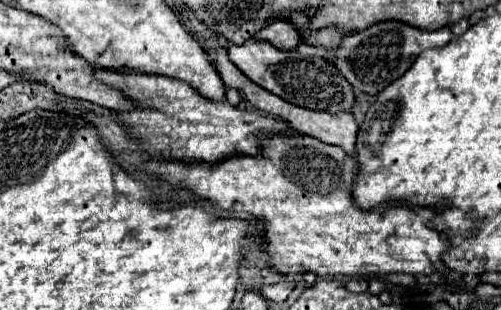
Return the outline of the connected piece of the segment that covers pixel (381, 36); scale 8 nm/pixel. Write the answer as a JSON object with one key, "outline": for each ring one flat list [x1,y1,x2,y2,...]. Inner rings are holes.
{"outline":[[379,22,363,32,345,36,341,40,341,46,337,46,337,54,325,54,325,50,321,50,319,46,315,48,303,42,300,42,294,50,303,56,317,56,325,60,331,58,335,66,339,68,339,72,351,82,355,90,375,96,385,86,389,86,389,82,395,82,397,78,401,78,401,74,405,74,405,70,413,66,413,60,417,58,417,54,421,54,421,50,445,46,451,38,453,34,449,28,427,32,427,30,419,30,403,22]]}

